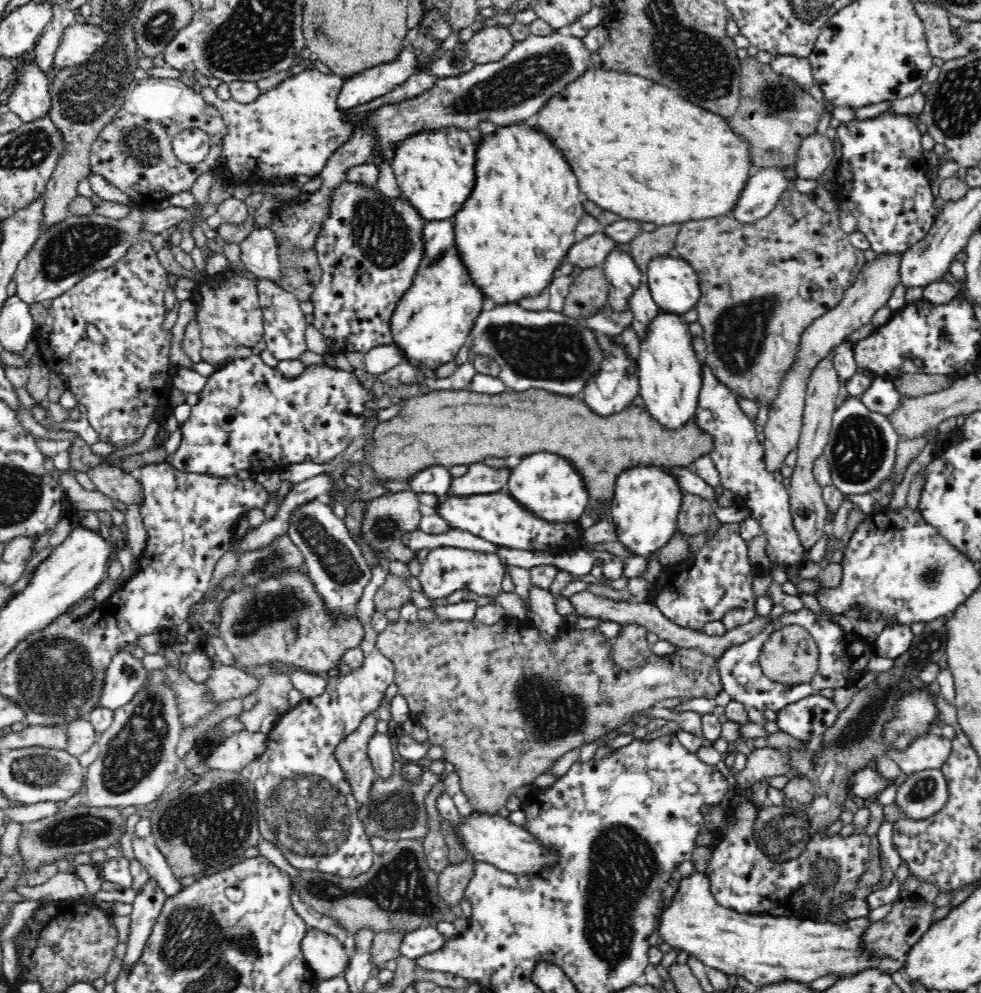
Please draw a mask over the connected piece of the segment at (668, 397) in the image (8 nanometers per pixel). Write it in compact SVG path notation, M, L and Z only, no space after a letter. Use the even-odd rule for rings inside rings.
M658 314L648 334L646 342L640 342L641 352L636 362L643 409L664 430L680 430L695 418L702 384L701 361L694 351L688 324L678 314Z

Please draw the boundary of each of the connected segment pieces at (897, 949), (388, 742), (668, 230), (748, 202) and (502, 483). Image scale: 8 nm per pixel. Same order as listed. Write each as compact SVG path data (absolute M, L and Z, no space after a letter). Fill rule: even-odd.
M910 873L904 880L904 884L899 888L896 902L892 904L892 910L881 920L875 922L864 934L864 943L868 951L874 955L892 955L894 959L902 960L906 956L907 950L930 928L934 922L934 912L936 912L936 900L940 896L940 887L936 883L926 881L914 873Z
M377 733L370 739L367 754L377 778L390 780L395 771L396 744L387 734Z
M683 224L658 225L652 232L642 232L630 242L630 255L645 275L649 262L673 253L676 236Z
M749 168L748 180L738 195L730 216L747 224L764 218L774 210L779 194L796 178L794 168Z
M484 463L468 466L468 472L453 479L448 495L484 494L505 490L512 467L491 468Z

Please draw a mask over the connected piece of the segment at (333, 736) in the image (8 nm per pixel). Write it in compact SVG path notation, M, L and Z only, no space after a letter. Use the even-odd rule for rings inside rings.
M374 562L370 580L355 604L355 615L363 624L365 632L359 644L364 654L362 669L353 670L340 678L331 677L324 694L304 699L286 713L279 715L274 728L267 735L266 750L241 772L241 775L254 787L257 811L260 813L257 818L258 829L262 839L276 846L297 871L319 871L353 877L369 869L371 856L374 855L365 822L359 814L360 804L354 796L352 785L348 782L346 771L339 764L335 753L342 740L354 734L362 724L362 720L378 708L380 698L384 698L387 688L394 683L393 662L376 647L378 633L374 631L370 622L372 615L377 611L375 596L380 592L379 588L384 584L386 574L388 575L388 570L384 568L384 564Z

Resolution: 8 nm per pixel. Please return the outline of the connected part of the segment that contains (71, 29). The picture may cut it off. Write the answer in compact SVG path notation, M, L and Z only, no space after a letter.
M68 25L59 38L53 54L53 68L63 69L84 62L105 41L105 34L96 25Z

